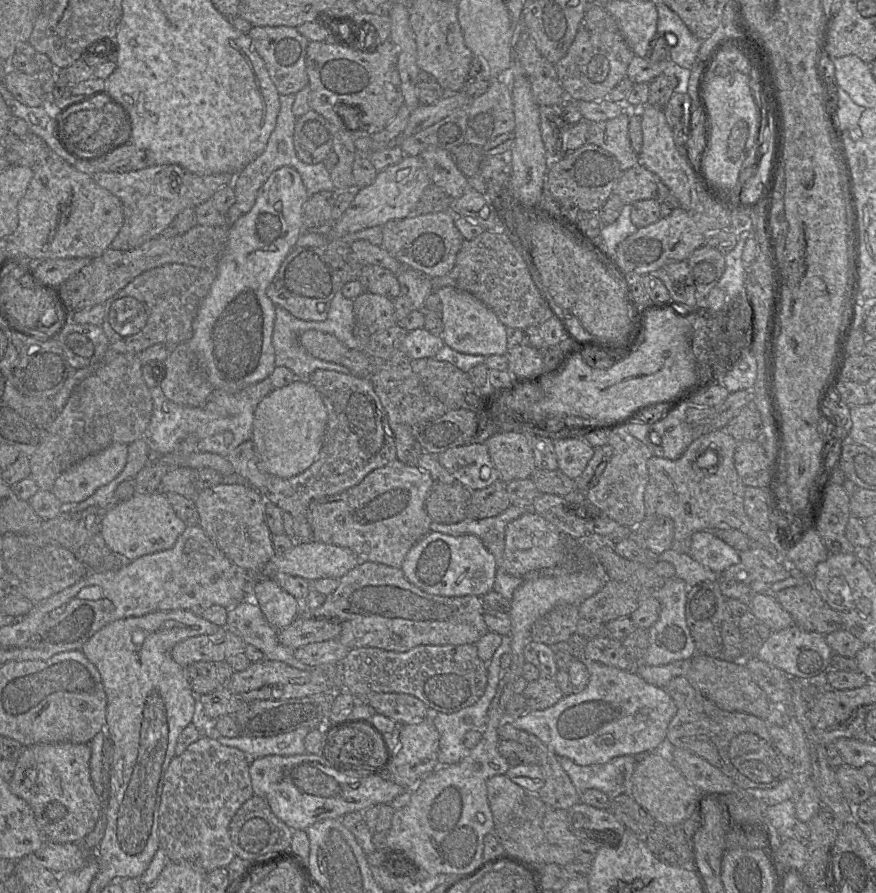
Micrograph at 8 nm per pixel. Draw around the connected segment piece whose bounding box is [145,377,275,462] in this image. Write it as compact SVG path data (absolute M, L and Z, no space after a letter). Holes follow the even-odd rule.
M267 377L233 394L214 389L204 406L191 407L169 400L160 385L151 388L153 412L145 437L151 449L150 462L158 460L162 455L173 452L178 444L187 437L196 438L198 451L216 453L227 457L240 444L252 439L256 408L273 389L275 388L271 379ZM226 431L234 434L234 440L229 445L224 443L224 433Z

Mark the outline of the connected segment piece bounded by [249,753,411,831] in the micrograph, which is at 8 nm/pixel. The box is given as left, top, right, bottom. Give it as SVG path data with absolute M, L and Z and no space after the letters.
M308 753L258 758L249 765L249 774L254 795L264 798L274 815L291 830L305 831L316 822L341 819L347 813L363 812L377 804L397 805L411 790L384 780L380 775L339 772L323 756Z

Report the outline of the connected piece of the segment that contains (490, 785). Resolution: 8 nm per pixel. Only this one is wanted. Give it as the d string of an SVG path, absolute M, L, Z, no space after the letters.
M505 774L487 780L487 798L496 823L505 823L518 809L527 792Z

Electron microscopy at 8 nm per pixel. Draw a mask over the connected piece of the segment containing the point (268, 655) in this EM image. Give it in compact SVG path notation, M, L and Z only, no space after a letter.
M245 599L228 609L225 628L245 644L257 647L267 660L281 661L299 670L313 669L295 658L295 650L279 642L278 630L268 623L260 607L252 599Z

